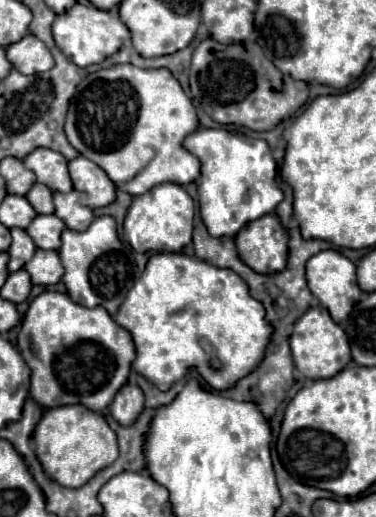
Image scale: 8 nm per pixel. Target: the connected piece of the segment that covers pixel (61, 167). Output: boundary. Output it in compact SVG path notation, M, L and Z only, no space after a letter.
M34 149L26 159L24 165L34 171L36 181L44 183L46 187L50 187L52 191L70 191L72 189L72 181L68 175L68 161L52 149Z

